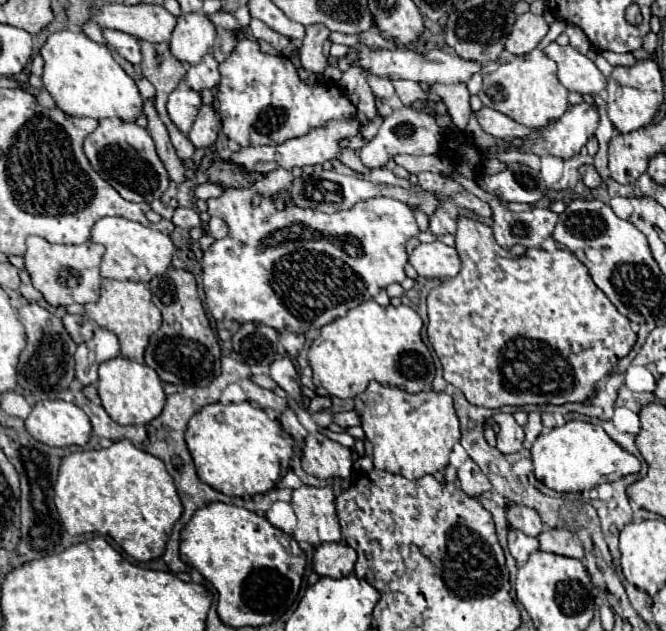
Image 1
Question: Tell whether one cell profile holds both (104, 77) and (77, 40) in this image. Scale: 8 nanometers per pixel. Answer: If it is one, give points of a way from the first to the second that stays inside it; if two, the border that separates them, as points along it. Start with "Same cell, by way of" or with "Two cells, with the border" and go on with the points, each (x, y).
Same cell, by way of (98, 59)

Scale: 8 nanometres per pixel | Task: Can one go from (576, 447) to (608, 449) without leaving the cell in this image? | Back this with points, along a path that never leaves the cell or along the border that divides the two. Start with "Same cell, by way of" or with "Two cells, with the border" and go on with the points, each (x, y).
Same cell, by way of (608, 446)

